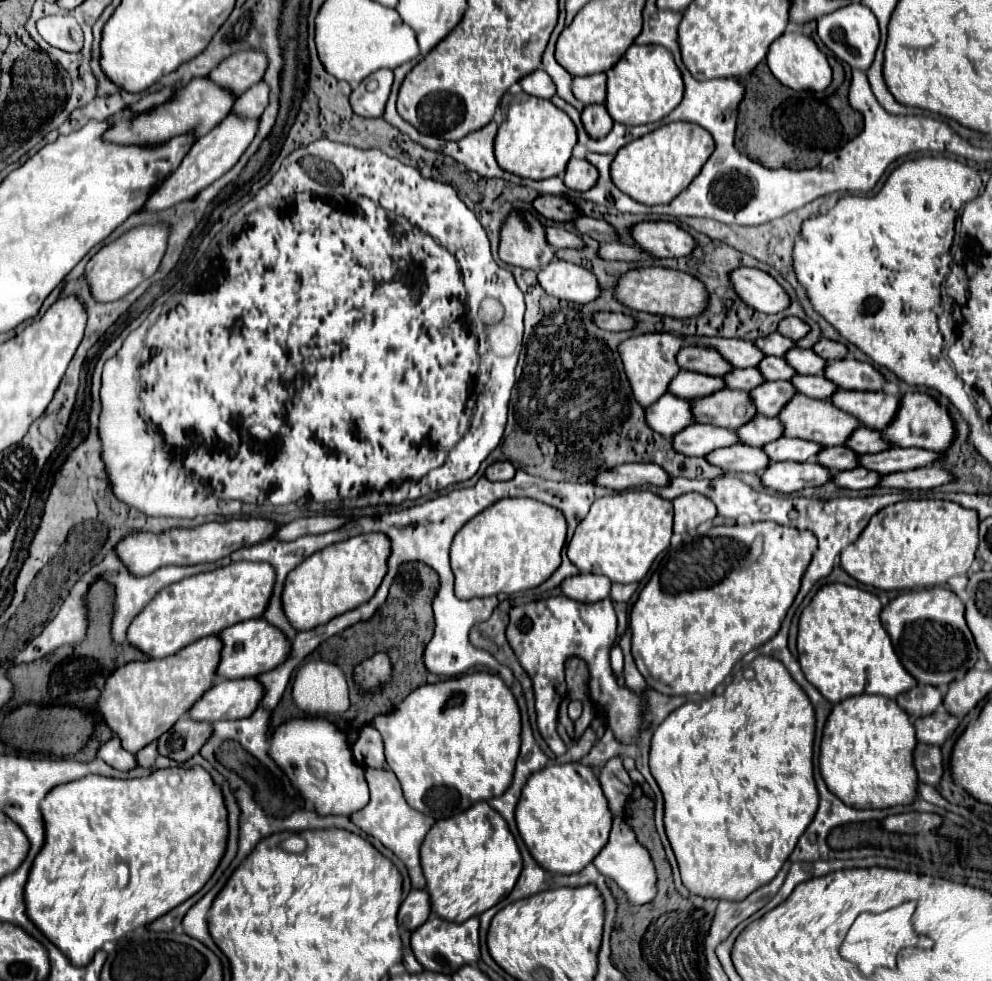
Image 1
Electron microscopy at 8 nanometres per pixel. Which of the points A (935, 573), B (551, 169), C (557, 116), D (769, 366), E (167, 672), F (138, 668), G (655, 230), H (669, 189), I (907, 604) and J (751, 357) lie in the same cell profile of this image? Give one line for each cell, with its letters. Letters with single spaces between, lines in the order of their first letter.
A
B C
D
E F
G
H
I
J

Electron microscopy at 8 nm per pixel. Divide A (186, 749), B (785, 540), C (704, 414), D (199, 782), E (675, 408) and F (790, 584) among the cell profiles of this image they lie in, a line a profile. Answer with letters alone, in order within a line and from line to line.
A
B F
C
D
E

